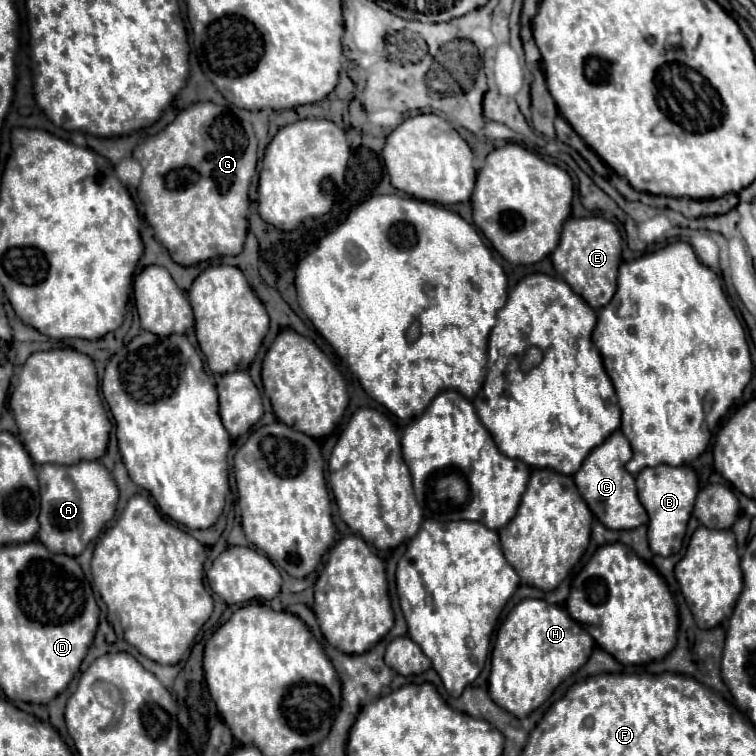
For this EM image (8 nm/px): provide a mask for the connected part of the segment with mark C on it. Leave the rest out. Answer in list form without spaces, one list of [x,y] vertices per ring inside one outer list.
[[[616,430],[588,454],[580,470],[574,474],[574,484],[582,494],[582,498],[586,500],[586,504],[590,506],[590,510],[604,526],[612,530],[630,530],[646,522],[646,510],[642,510],[642,504],[638,502],[634,476],[624,468],[624,464],[630,458],[632,450],[628,440],[620,430]]]

